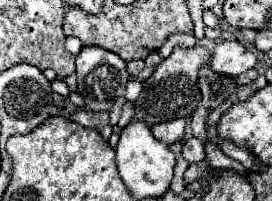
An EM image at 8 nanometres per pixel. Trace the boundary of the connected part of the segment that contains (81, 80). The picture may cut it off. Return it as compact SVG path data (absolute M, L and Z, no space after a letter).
M84 47L76 57L78 93L90 111L110 111L116 97L124 95L128 83L126 63L102 47Z

